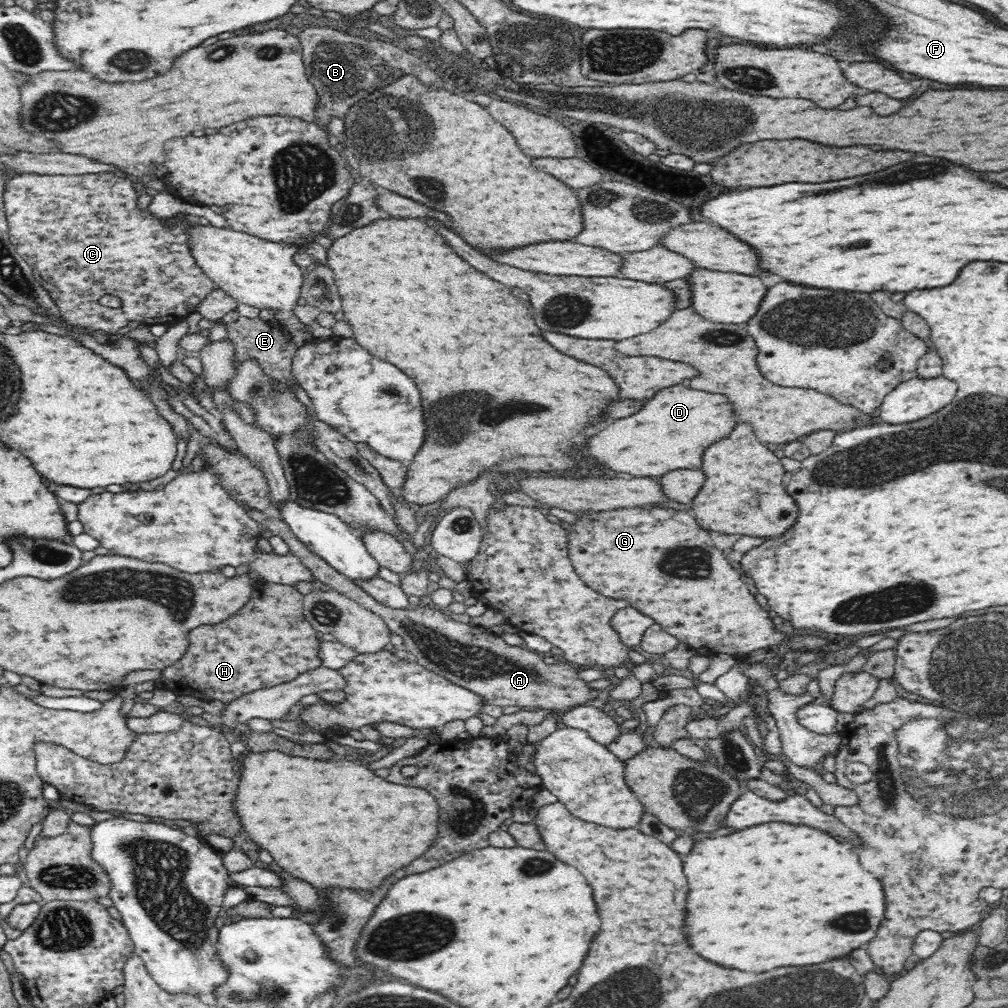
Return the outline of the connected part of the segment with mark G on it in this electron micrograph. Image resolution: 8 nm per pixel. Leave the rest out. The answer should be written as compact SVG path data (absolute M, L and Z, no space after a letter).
M648 505L648 508L618 506L606 511L580 510L573 514L574 520L570 522L570 528L568 530L564 529L568 543L568 562L574 567L574 571L576 571L580 580L595 593L612 600L625 600L630 607L652 619L668 634L676 637L679 641L682 640L685 645L692 649L710 655L723 652L735 658L744 658L754 650L769 648L774 644L778 645L783 640L783 634L773 629L772 620L768 617L768 613L765 612L762 606L758 605L756 599L748 590L748 584L742 580L740 572L728 563L725 552L714 545L712 538L706 532L707 530L697 523L694 514L688 514L684 510L674 510L674 508L658 508L656 505Z

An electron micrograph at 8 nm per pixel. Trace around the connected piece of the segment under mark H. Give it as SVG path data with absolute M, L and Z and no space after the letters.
M266 583L260 590L254 590L252 602L248 601L236 614L219 625L201 626L191 632L191 647L172 666L163 671L165 679L156 682L157 687L166 688L178 695L187 695L202 701L219 700L228 703L242 694L259 689L268 689L291 682L320 666L316 655L316 630L303 614L303 595L293 586Z

